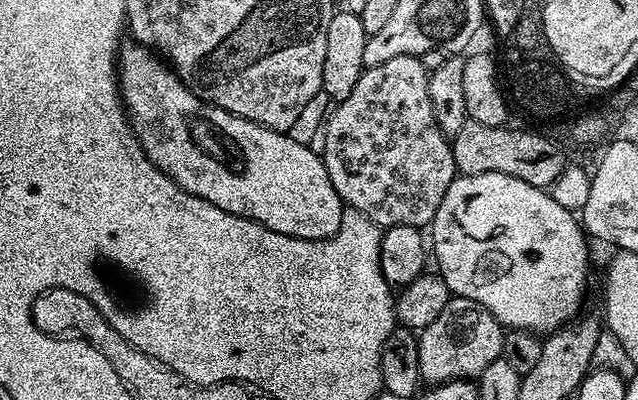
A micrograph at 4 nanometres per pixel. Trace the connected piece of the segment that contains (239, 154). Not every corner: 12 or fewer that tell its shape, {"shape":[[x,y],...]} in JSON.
{"shape":[[123,44],[146,158],[185,193],[296,239],[344,208],[321,156],[202,101]]}

